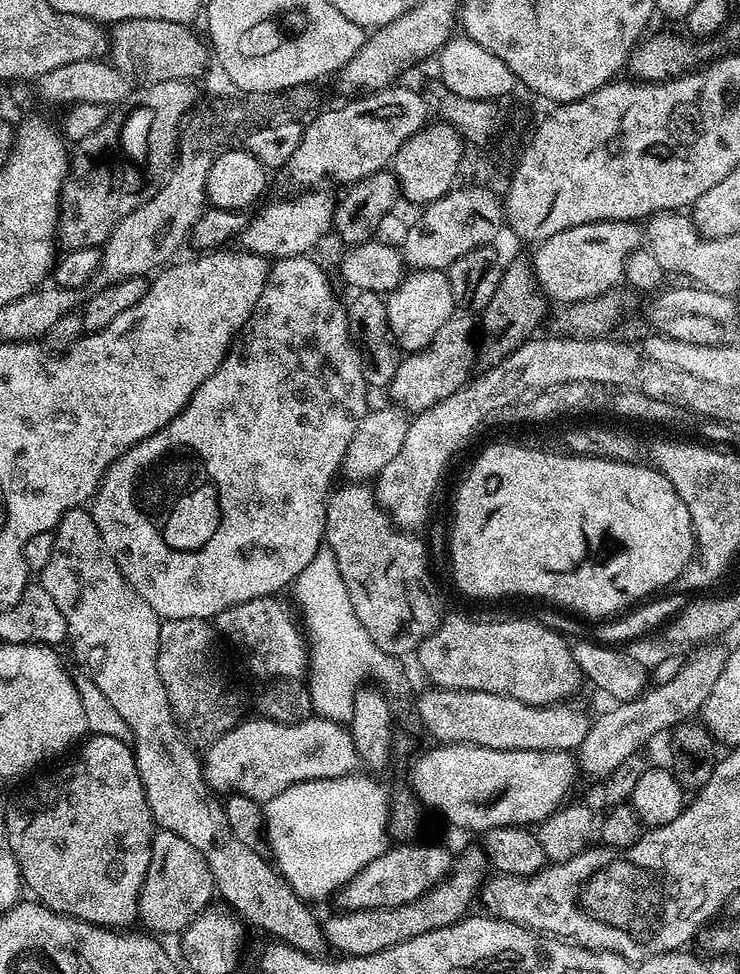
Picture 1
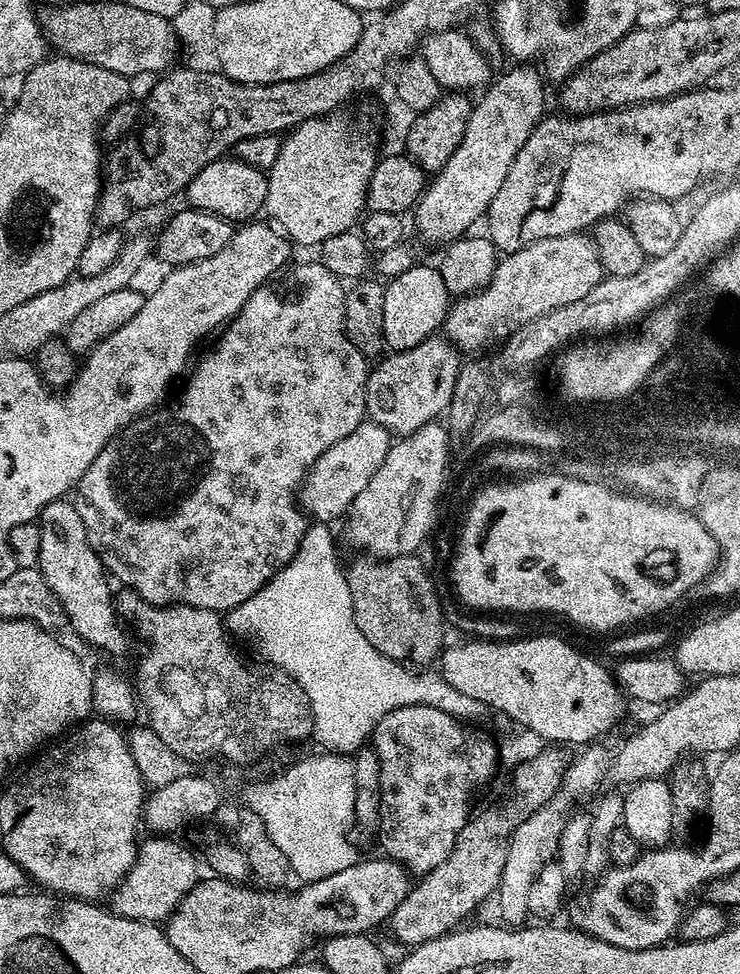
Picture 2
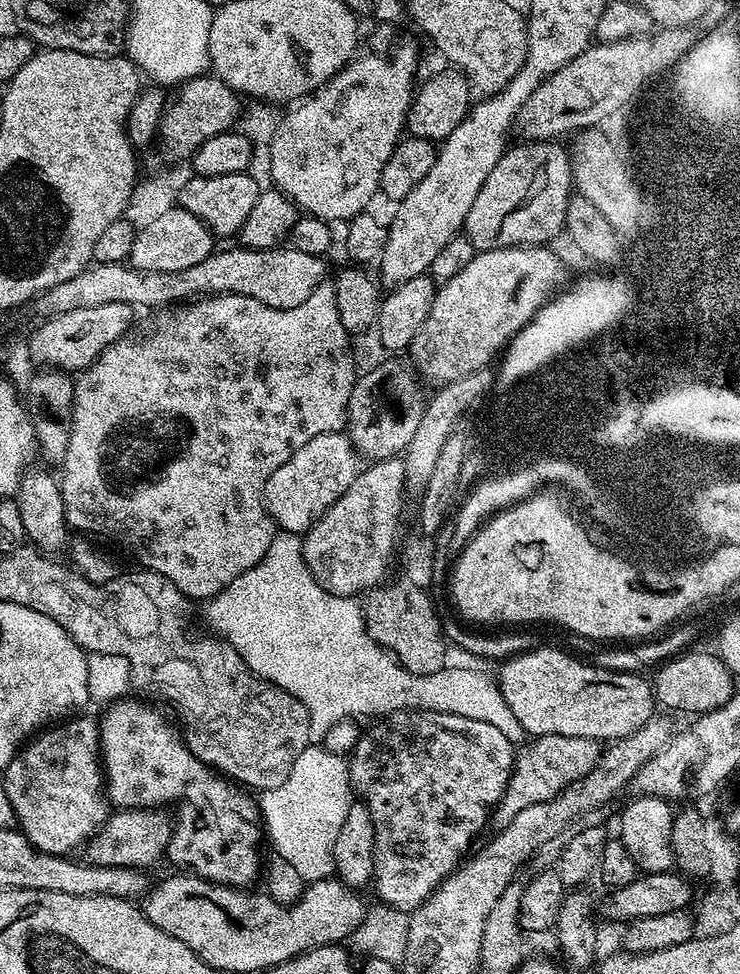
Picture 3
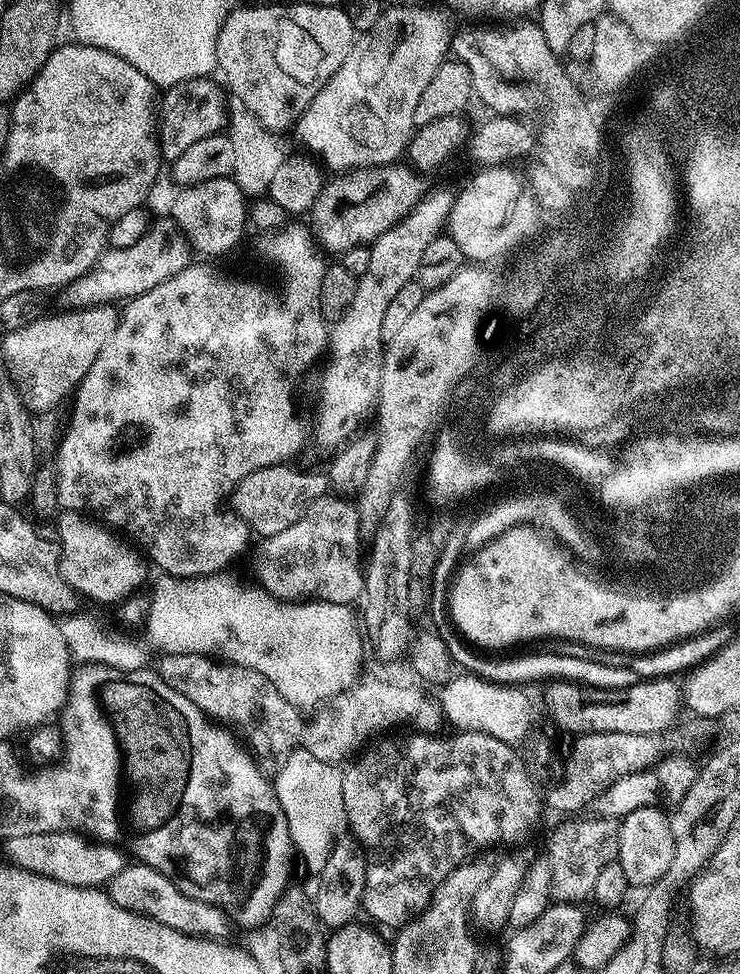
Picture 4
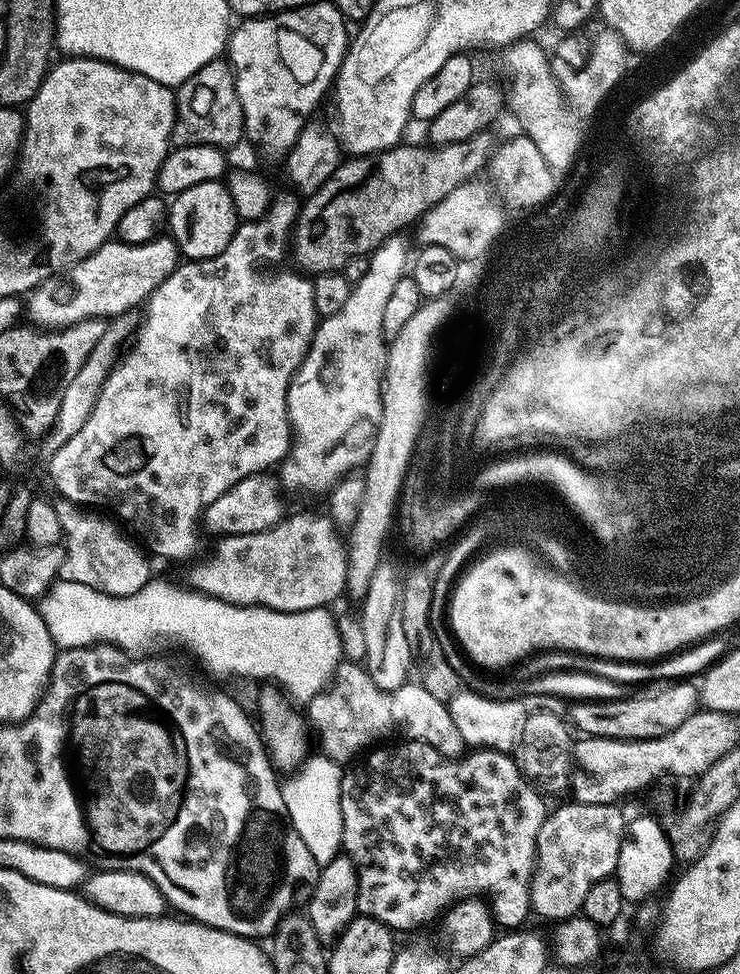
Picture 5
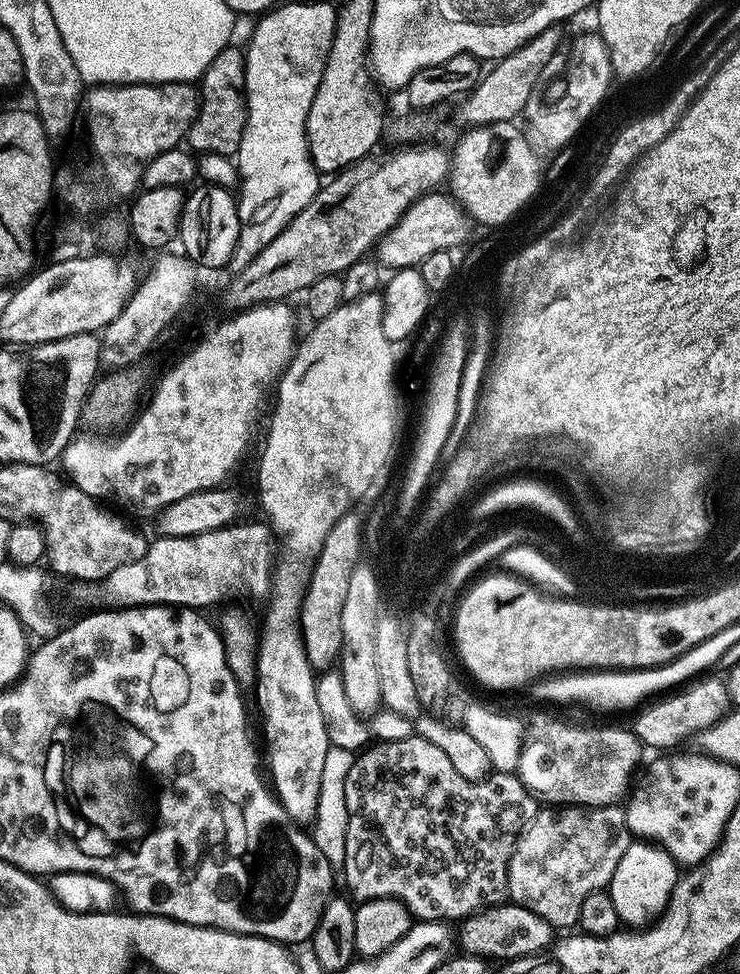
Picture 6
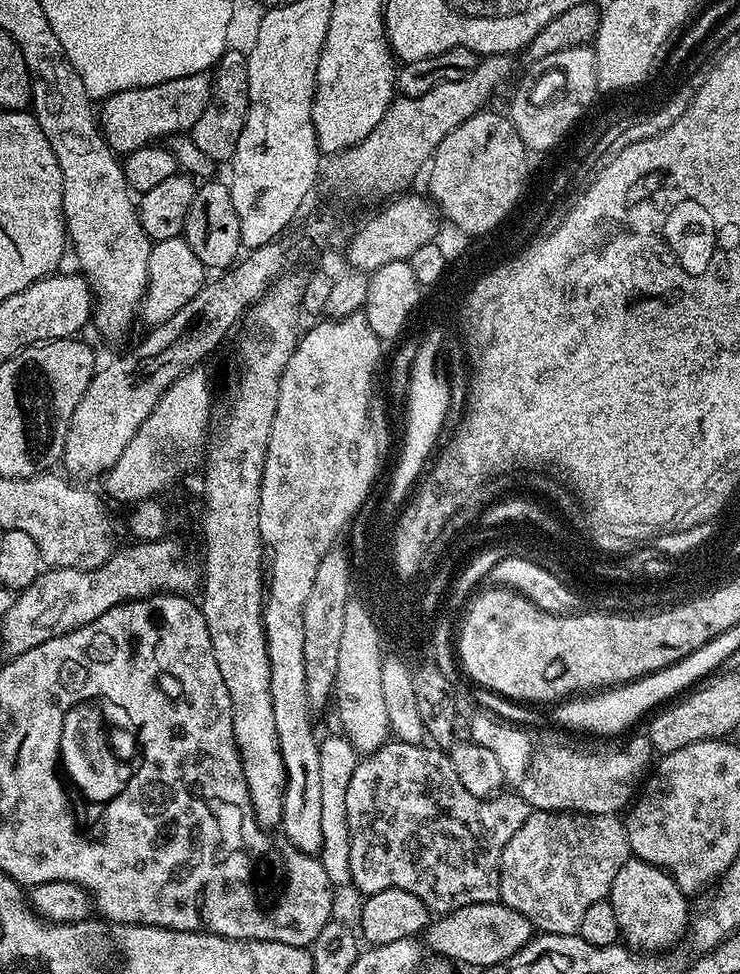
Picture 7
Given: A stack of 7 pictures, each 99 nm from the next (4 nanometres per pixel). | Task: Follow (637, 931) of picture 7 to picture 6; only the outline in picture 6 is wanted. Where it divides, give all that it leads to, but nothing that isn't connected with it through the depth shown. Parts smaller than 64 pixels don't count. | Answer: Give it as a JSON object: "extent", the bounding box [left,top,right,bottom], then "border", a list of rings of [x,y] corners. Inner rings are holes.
{"extent":[606,842,678,926],"border":[[[633,842],[626,854],[622,854],[622,862],[618,862],[618,870],[614,870],[614,878],[609,882],[606,891],[610,898],[614,898],[614,906],[617,907],[620,919],[625,925],[648,926],[664,913],[664,907],[676,889],[677,879],[678,865],[667,850],[651,842]]]}

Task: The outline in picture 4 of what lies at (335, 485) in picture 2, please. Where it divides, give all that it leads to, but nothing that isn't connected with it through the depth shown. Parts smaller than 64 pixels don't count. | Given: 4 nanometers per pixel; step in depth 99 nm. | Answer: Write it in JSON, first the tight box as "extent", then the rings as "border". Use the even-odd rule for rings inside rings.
{"extent":[230,463,330,538],"border":[[[295,463],[271,464],[246,474],[242,482],[236,484],[230,497],[230,505],[237,517],[245,520],[257,537],[263,538],[282,534],[289,526],[294,526],[304,515],[306,509],[315,504],[329,491],[330,481],[323,471],[307,472],[304,468],[295,468]]]}

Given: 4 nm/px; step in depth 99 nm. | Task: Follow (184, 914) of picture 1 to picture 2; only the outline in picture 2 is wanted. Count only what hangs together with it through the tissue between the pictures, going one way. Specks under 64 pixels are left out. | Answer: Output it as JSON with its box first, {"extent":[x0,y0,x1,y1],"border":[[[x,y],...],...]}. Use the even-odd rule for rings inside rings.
{"extent":[110,834,198,925],"border":[[[156,834],[139,845],[134,866],[110,893],[111,911],[122,918],[144,920],[147,924],[159,925],[172,915],[181,898],[198,883],[196,860],[192,852],[176,838],[168,834]]]}

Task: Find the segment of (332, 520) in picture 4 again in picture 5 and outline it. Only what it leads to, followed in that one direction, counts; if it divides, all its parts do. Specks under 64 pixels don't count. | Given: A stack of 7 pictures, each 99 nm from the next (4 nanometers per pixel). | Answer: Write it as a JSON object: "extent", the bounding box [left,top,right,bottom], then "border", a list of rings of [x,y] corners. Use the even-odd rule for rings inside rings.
{"extent":[188,514,348,612],"border":[[[288,514],[270,530],[222,536],[215,543],[216,549],[189,570],[188,588],[231,604],[251,604],[275,612],[332,606],[340,595],[345,595],[348,553],[341,533],[327,515]]]}

